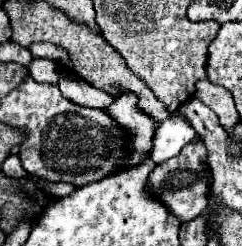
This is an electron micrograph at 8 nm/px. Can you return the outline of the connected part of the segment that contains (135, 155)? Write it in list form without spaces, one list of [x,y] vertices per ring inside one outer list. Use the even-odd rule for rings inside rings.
[[[131,94],[117,96],[115,102],[107,108],[107,112],[123,128],[127,128],[127,134],[131,136],[131,146],[129,146],[131,158],[127,164],[133,166],[143,162],[151,152],[151,140],[153,140],[157,122],[137,108],[137,96],[131,96]]]

